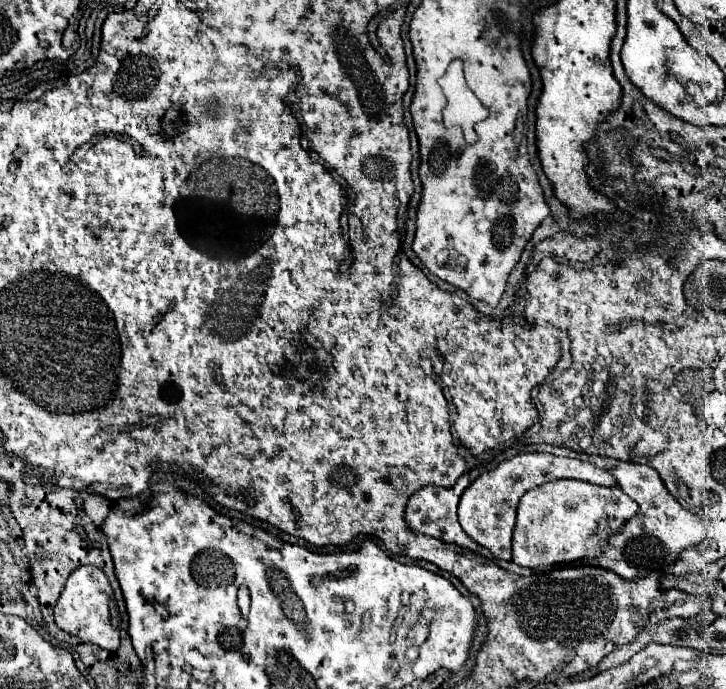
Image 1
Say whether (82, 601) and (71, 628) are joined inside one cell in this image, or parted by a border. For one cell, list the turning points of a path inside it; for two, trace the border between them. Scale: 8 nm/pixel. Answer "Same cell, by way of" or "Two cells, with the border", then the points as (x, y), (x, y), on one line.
Same cell, by way of (75, 613)

